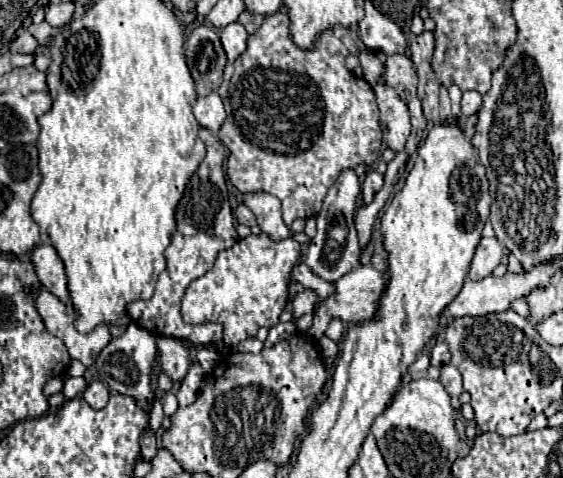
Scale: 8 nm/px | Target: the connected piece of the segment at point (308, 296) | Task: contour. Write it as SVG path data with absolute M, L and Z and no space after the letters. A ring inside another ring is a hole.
M304 289L302 293L296 295L296 299L292 301L294 305L294 315L300 317L304 313L312 313L314 307L316 307L316 301L318 301L318 295L314 293L314 289Z

